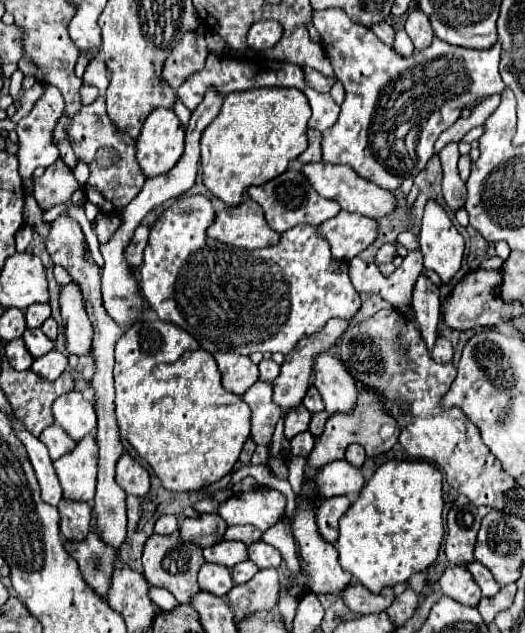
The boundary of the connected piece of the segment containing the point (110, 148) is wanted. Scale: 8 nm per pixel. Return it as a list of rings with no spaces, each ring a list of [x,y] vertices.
[[[99,96],[93,104],[83,106],[81,112],[71,120],[69,140],[79,160],[87,162],[91,168],[91,176],[85,184],[85,196],[91,204],[107,214],[121,212],[141,190],[145,176],[135,158],[135,140],[131,136],[119,134],[111,124],[105,112],[105,100]]]

